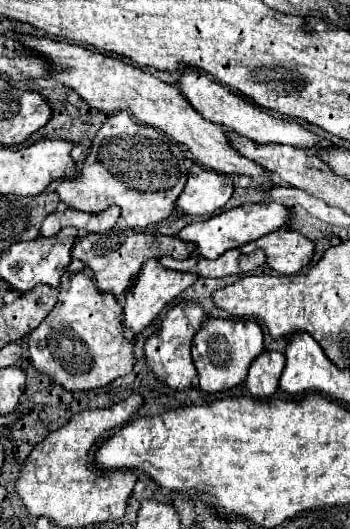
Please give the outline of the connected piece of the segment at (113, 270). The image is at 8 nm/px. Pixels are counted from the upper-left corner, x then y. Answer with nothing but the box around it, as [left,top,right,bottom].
[72,229,196,297]

